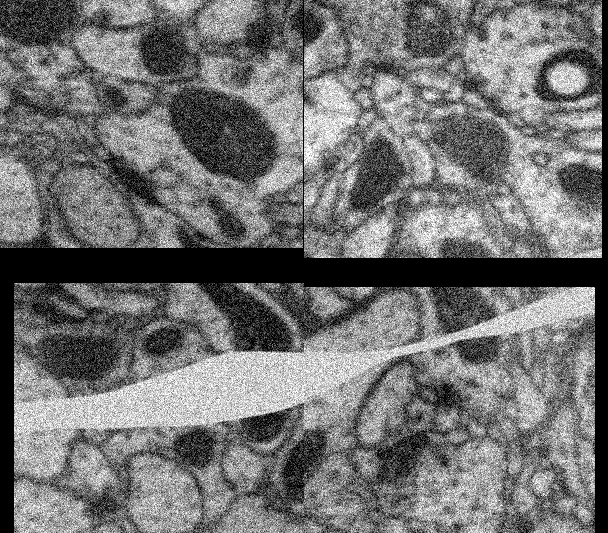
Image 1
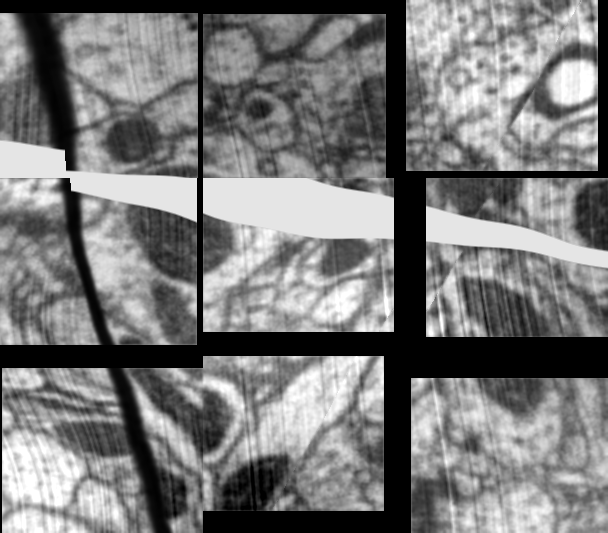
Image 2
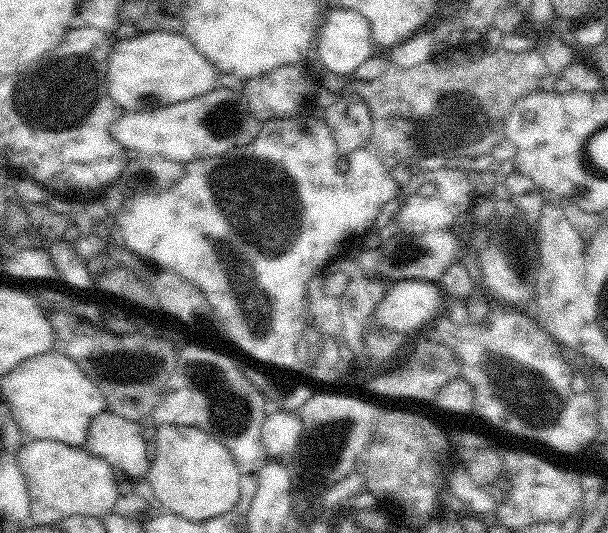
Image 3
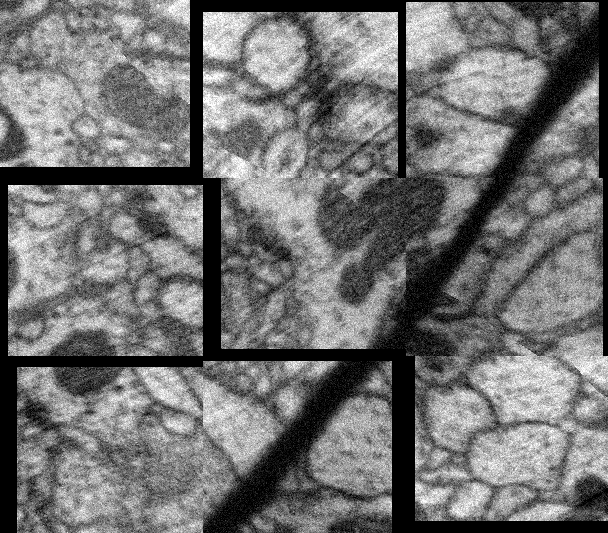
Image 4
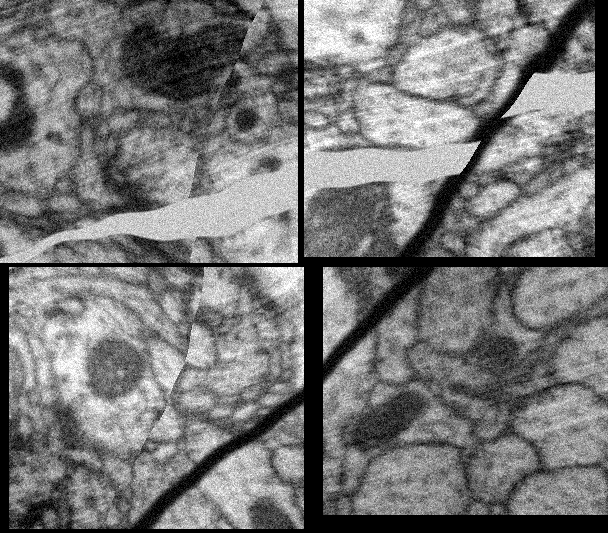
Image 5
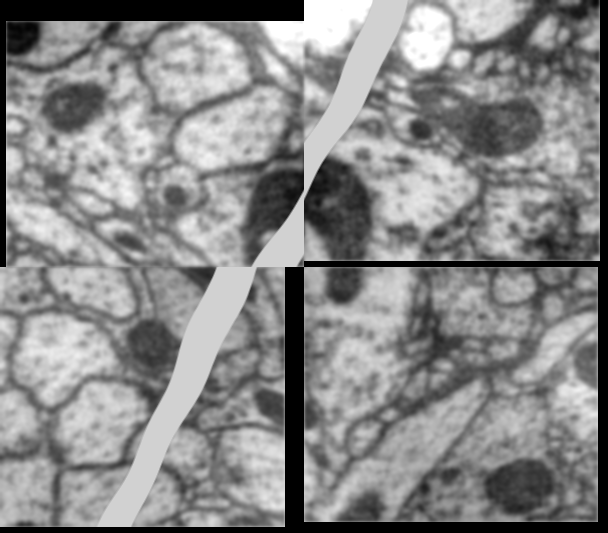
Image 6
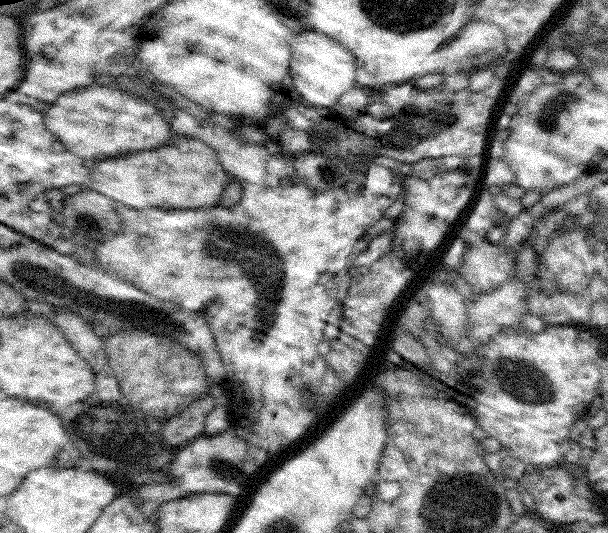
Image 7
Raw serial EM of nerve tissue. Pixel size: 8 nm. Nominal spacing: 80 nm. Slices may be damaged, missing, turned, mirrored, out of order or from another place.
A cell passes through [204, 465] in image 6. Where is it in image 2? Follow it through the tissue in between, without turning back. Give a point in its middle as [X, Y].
[100, 505]

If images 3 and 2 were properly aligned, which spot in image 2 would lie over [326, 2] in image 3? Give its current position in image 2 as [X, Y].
[211, 23]

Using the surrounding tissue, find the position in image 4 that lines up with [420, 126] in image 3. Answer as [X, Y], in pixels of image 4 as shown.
[165, 101]

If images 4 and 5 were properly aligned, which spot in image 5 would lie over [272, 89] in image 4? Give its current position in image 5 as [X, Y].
[249, 10]

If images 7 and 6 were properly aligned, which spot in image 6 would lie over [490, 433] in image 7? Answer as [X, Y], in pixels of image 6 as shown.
[561, 419]

